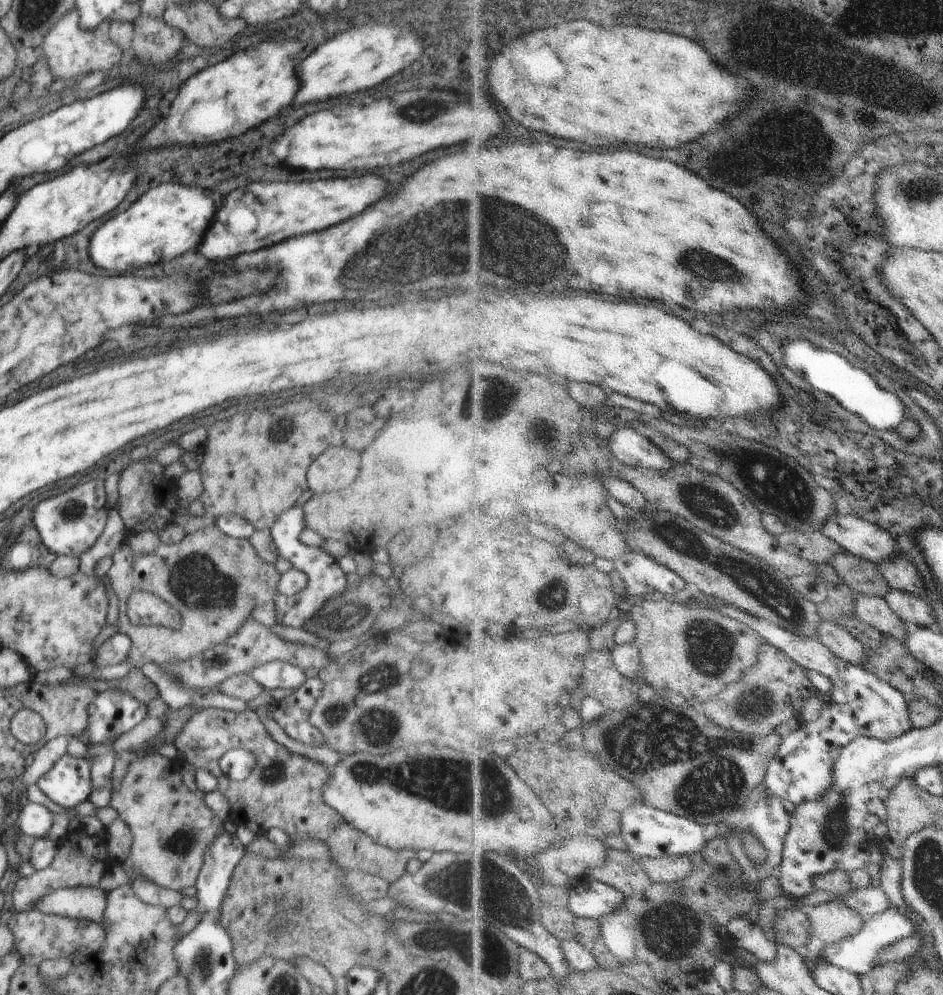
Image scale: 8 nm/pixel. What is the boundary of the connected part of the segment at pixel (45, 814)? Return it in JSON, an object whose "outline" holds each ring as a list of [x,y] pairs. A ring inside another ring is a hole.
{"outline":[[[29,803],[17,810],[14,821],[24,835],[42,839],[52,828],[54,813],[40,803]]]}

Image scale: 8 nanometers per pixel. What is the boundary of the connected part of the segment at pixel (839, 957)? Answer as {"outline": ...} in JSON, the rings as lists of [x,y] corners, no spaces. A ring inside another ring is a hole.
{"outline":[[[891,907],[883,913],[875,916],[869,916],[866,923],[866,928],[855,936],[853,939],[843,941],[842,945],[834,945],[826,951],[825,957],[820,957],[821,960],[830,961],[835,965],[848,969],[853,974],[860,976],[867,975],[874,970],[875,962],[879,959],[879,954],[882,949],[888,945],[898,942],[899,940],[912,937],[915,932],[923,928],[923,919],[920,914],[914,913],[913,915],[903,915],[898,908]]]}

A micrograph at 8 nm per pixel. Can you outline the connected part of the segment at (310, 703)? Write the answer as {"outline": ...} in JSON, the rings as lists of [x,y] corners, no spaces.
{"outline":[[[316,676],[306,678],[292,695],[268,704],[269,715],[291,739],[304,744],[322,743],[323,734],[310,724],[309,714],[322,694],[323,682]]]}

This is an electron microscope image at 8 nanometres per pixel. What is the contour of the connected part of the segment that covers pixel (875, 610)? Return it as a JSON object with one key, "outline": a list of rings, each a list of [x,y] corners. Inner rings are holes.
{"outline":[[[859,594],[857,613],[865,623],[906,644],[911,626],[892,608],[888,599]]]}

